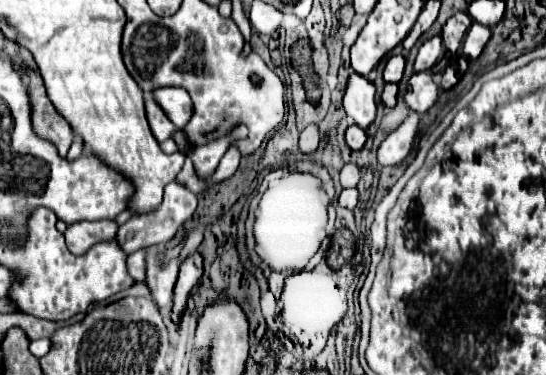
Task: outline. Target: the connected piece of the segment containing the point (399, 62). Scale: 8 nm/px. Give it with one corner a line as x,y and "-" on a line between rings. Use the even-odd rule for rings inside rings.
393,55
383,69
385,83
399,83
403,77
403,67
405,67
405,59
401,55

